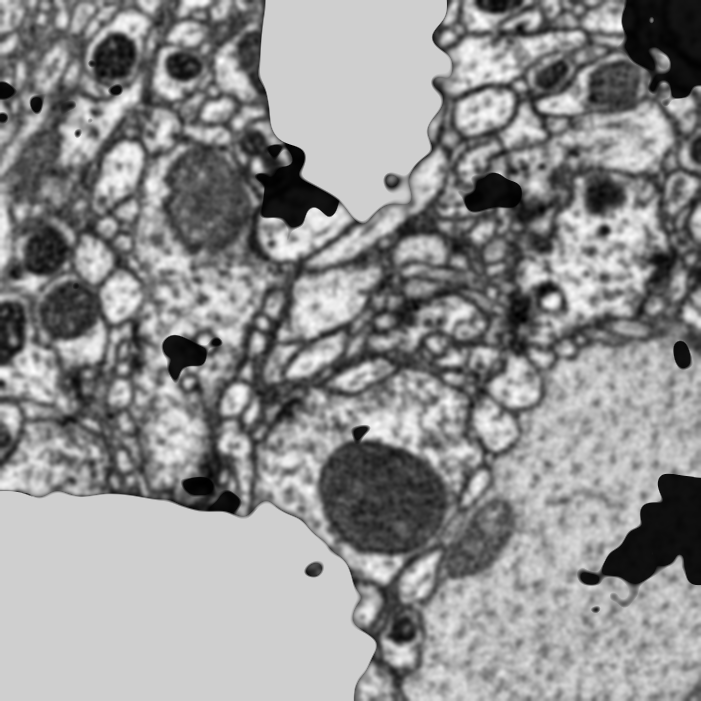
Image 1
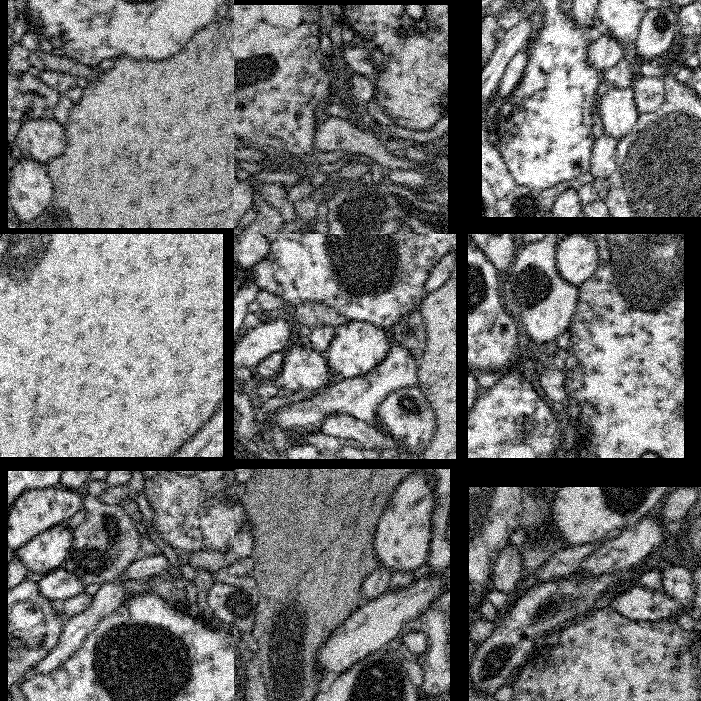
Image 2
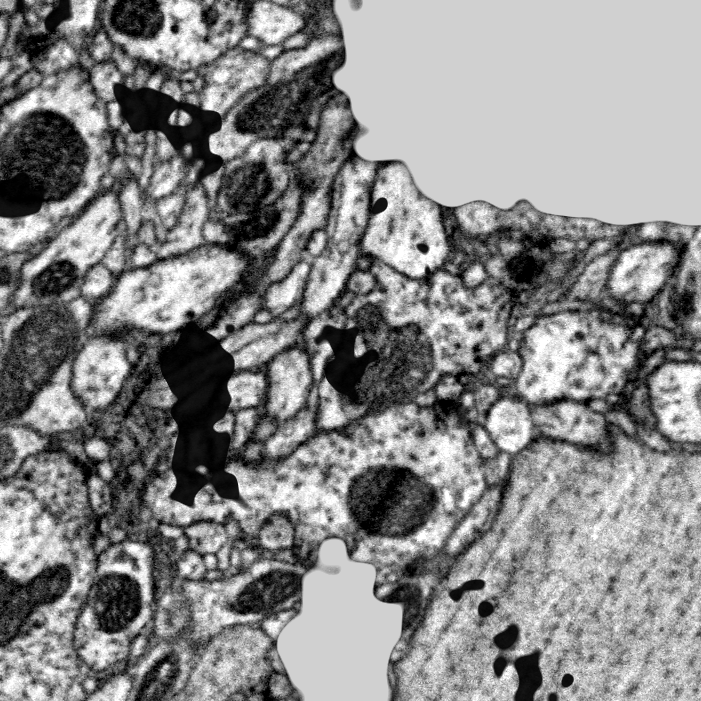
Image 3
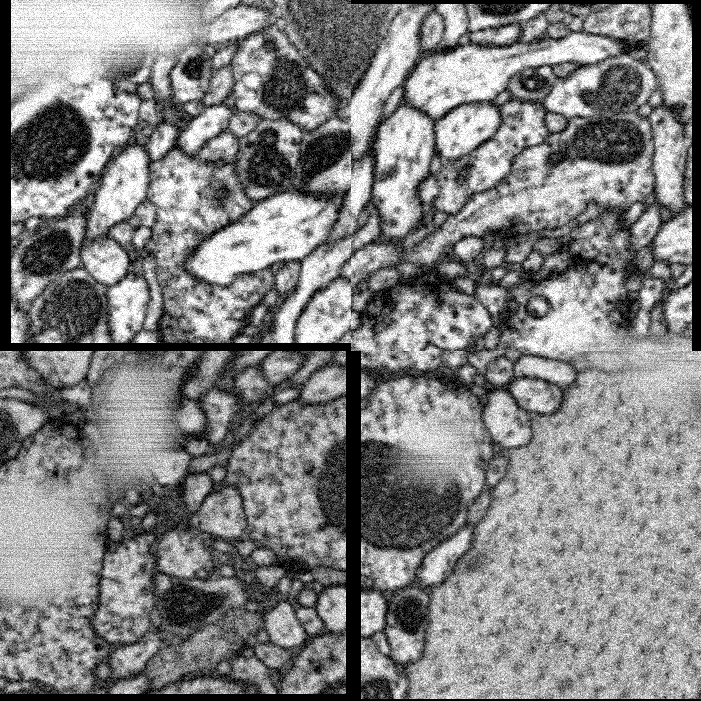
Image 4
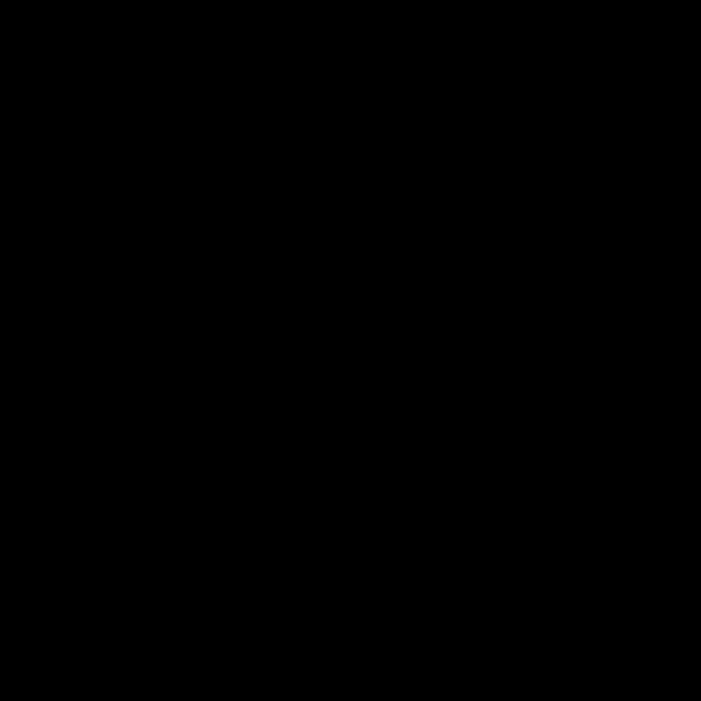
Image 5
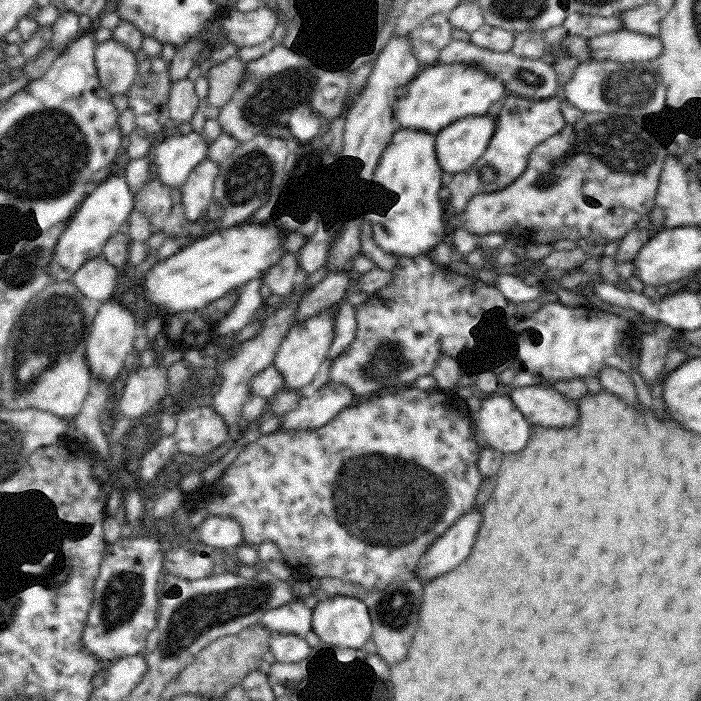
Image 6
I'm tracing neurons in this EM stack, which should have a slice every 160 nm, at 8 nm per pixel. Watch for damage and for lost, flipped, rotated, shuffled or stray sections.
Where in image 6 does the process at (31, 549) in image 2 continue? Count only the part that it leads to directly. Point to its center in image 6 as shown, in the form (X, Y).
(457, 148)

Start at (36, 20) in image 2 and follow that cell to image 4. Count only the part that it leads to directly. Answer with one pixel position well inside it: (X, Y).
(584, 282)

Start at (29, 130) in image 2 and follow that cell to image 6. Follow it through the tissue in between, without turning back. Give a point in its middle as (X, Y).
(541, 406)

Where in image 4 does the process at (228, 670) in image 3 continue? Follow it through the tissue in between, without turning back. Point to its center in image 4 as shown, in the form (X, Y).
(205, 650)

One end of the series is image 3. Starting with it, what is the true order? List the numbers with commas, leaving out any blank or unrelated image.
3, 6, 4, 1, 2

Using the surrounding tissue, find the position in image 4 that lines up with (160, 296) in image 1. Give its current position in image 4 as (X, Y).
(171, 288)

